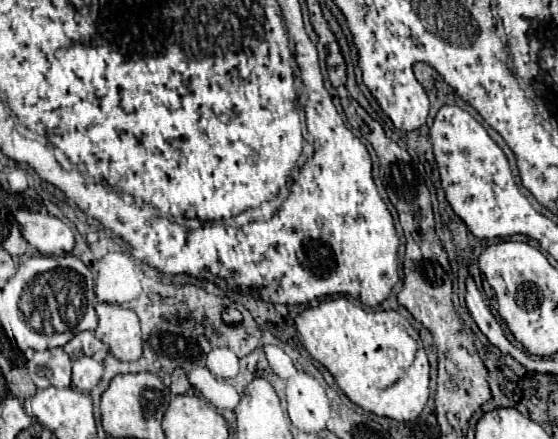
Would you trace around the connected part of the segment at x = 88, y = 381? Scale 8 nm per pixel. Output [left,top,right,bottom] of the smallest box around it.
[72,357,104,391]

